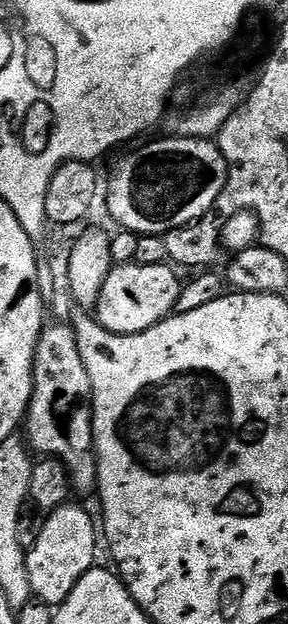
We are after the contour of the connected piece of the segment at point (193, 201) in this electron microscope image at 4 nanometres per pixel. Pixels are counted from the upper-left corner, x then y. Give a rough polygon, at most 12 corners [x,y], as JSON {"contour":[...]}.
{"contour":[[162,137],[118,161],[112,220],[165,235],[213,210],[213,140]]}

